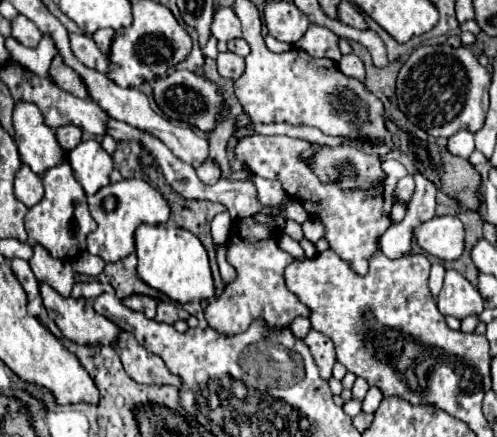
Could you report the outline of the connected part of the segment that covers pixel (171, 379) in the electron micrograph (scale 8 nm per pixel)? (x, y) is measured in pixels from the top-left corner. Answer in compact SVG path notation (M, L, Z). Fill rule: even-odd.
M126 329L120 331L116 351L128 377L132 377L136 383L180 387L180 379L168 371L164 361L146 347L142 347L130 331Z

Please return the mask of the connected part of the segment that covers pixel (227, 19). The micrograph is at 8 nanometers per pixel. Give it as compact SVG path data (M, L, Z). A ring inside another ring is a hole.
M220 7L214 23L212 23L212 35L218 41L230 41L236 37L242 37L242 29L240 29L240 19L236 17L236 13L230 7Z

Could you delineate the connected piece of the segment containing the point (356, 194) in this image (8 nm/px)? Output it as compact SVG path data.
M248 135L248 137L242 137L238 139L236 147L234 147L234 153L236 153L236 159L242 161L246 167L250 167L252 173L260 175L260 177L266 177L266 179L278 179L284 187L284 191L302 203L302 207L308 211L308 215L320 219L320 223L324 225L324 239L328 241L330 249L334 249L350 267L354 273L358 275L366 275L368 273L368 263L372 259L372 255L376 255L380 251L380 237L384 235L384 231L392 225L392 217L390 213L384 213L382 211L382 183L378 181L374 187L370 189L342 189L336 181L320 181L318 175L312 171L310 163L314 161L314 157L310 159L302 159L302 153L308 151L310 147L316 147L320 149L322 145L318 143L310 143L306 139L294 139L294 137L286 137L286 135Z

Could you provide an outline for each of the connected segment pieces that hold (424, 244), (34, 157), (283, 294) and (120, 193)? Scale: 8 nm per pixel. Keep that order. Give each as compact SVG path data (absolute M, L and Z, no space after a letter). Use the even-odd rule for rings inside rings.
M454 215L434 217L414 231L418 245L440 259L460 259L464 251L464 225Z
M16 101L14 131L20 159L34 173L42 175L44 169L58 165L64 159L62 147L58 145L54 131L46 125L38 105L28 101Z
M248 217L238 221L236 227L242 239L228 241L228 261L238 271L238 277L226 285L216 303L210 303L206 307L204 315L208 325L220 333L240 333L248 329L248 325L256 317L262 317L276 329L288 327L298 315L308 317L308 307L302 305L300 299L286 287L284 269L294 261L294 257L276 245L276 231L266 225L254 223Z
M122 179L102 187L98 193L88 197L90 213L98 223L98 229L88 235L88 253L102 257L106 263L116 263L136 251L134 231L138 225L160 225L170 217L170 205L158 189L144 179Z

